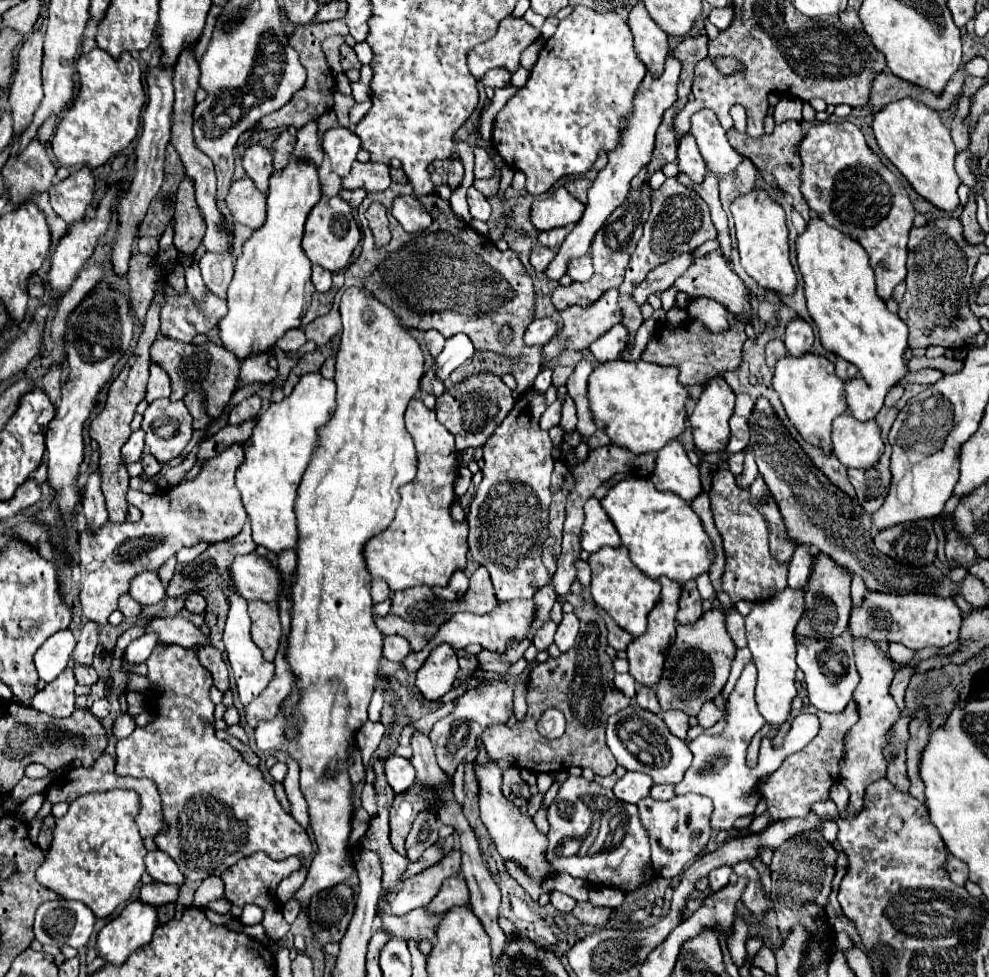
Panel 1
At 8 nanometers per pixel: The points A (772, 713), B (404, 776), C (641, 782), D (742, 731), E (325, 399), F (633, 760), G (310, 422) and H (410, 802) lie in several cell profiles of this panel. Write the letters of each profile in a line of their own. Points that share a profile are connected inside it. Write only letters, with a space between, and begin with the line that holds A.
A
B
C
D
E G
F
H

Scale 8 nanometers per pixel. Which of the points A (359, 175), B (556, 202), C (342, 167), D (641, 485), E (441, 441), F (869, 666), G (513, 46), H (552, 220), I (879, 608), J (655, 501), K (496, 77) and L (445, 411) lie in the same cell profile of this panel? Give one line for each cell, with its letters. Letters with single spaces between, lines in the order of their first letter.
A
B H
C
D J
E
F
G
I
K
L

